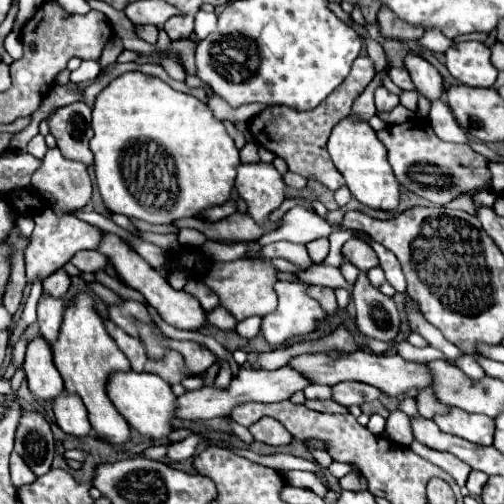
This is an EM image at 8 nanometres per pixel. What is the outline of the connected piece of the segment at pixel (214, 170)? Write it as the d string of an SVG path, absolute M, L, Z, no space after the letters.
M130 71L130 73L122 73L120 77L112 79L96 97L96 103L92 107L92 129L94 129L94 137L90 139L90 151L94 153L94 173L96 173L96 183L102 195L104 205L112 211L112 213L122 213L126 217L136 217L136 219L144 219L148 223L172 223L178 217L192 217L196 211L202 211L210 205L216 203L224 203L230 197L232 185L234 185L234 177L236 177L236 169L240 165L240 155L238 155L238 147L234 145L232 137L226 133L224 125L220 121L216 121L210 113L210 109L198 101L196 97L188 95L188 93L180 93L174 91L168 83L164 83L158 77L152 75L144 75L140 71Z

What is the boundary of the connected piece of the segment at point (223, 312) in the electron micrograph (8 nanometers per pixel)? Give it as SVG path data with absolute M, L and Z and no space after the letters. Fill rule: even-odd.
M218 305L216 309L212 309L208 313L208 323L216 325L220 329L234 330L238 321L226 309L222 309L222 305Z

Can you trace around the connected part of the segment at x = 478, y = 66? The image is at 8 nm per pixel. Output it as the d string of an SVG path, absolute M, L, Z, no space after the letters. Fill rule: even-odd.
M462 41L446 51L452 77L470 87L492 87L498 71L490 65L490 47L480 41Z

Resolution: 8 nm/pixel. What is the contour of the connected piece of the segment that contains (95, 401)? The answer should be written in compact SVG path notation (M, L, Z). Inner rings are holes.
M80 293L66 307L62 329L58 333L58 339L52 343L52 353L54 353L54 365L58 367L58 371L64 379L66 393L78 395L84 401L84 405L88 409L90 425L94 427L98 439L104 443L110 443L110 445L126 445L130 441L130 425L118 413L114 403L110 401L110 397L106 393L106 385L108 385L108 379L112 373L130 371L130 361L116 347L114 339L106 333L102 319L94 311L94 301L90 295Z

